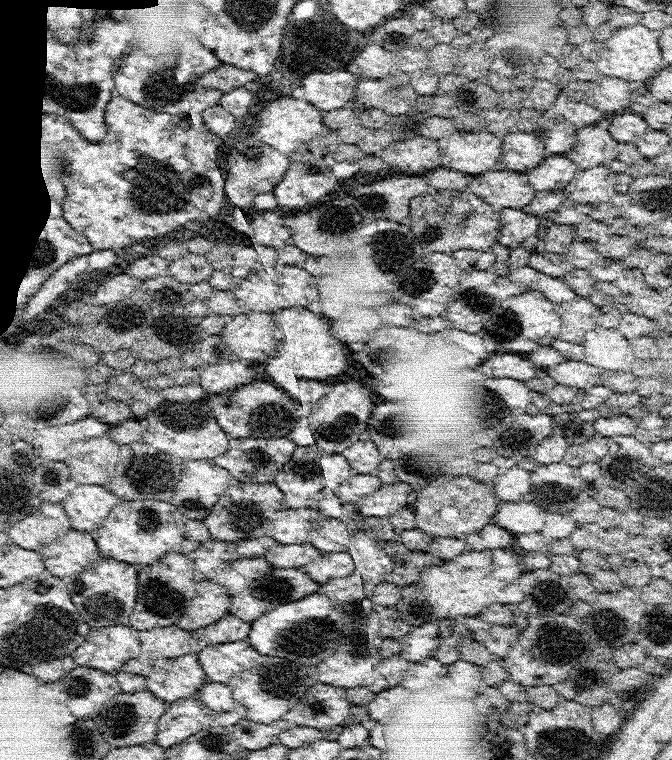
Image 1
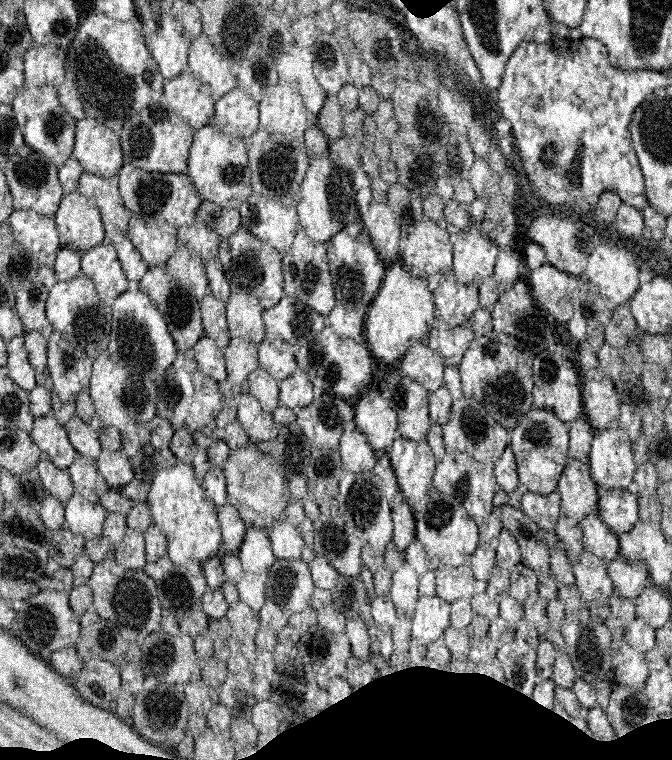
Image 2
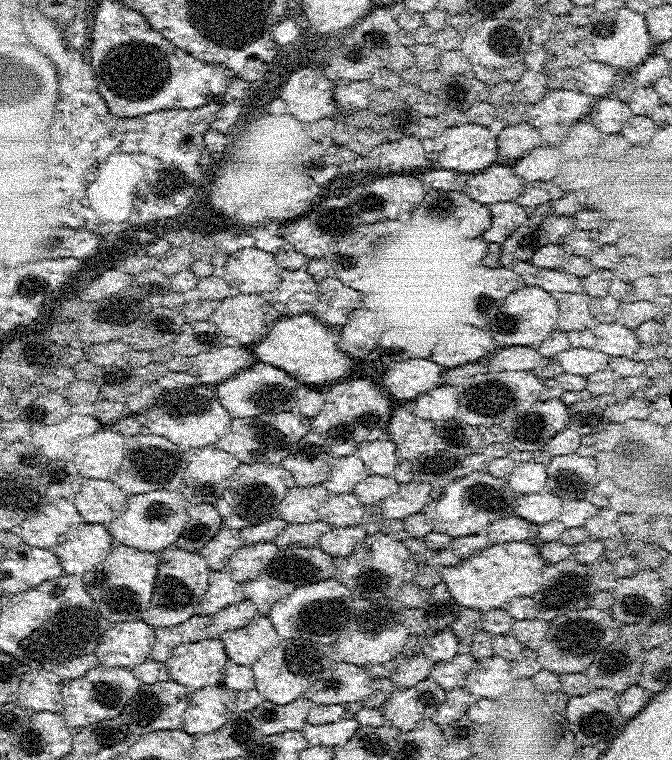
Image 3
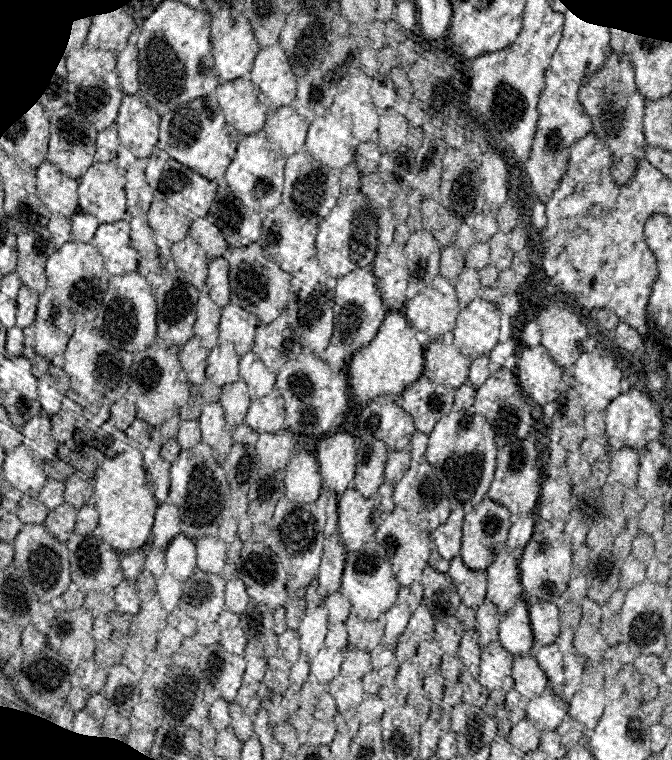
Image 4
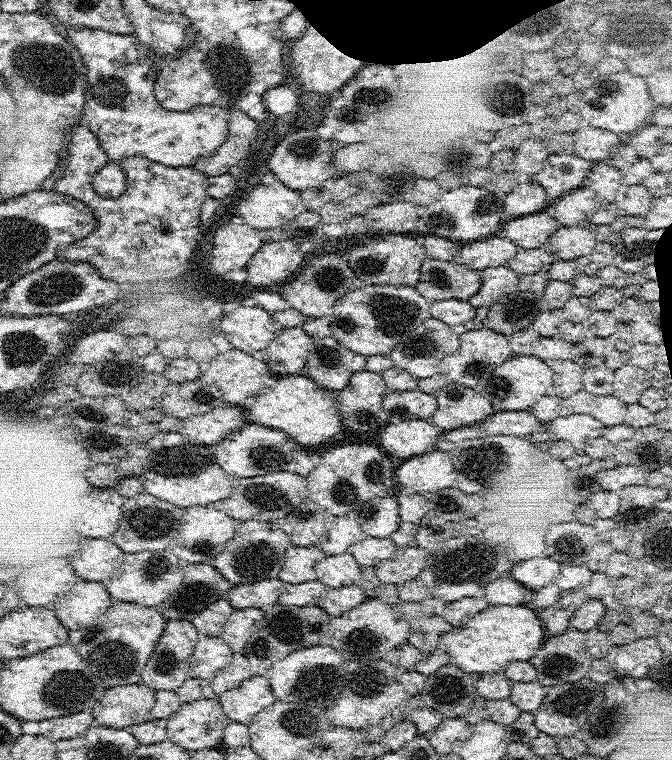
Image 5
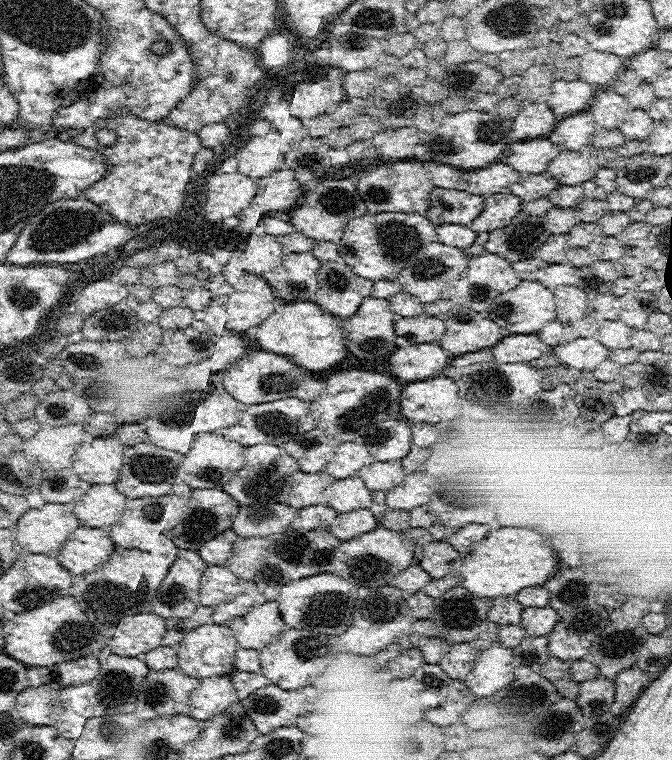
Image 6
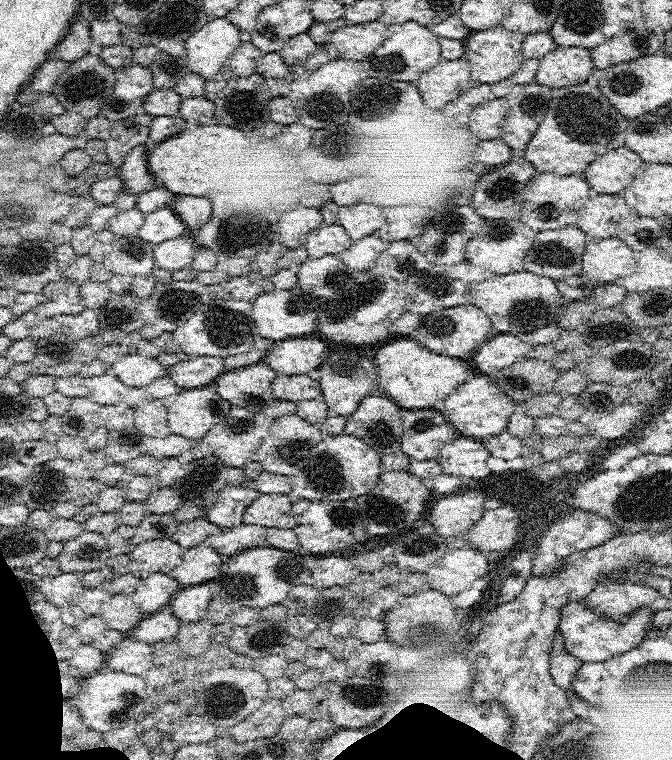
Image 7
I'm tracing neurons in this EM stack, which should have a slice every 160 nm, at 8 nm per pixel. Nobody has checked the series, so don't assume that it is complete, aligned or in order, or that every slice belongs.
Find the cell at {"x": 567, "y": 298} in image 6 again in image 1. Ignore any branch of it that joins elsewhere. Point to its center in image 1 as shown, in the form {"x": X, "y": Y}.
{"x": 577, "y": 316}

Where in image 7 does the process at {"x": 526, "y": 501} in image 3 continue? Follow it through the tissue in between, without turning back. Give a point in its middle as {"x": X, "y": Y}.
{"x": 159, "y": 225}

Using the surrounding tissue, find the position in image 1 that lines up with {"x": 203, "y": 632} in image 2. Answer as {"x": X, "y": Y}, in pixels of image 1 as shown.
{"x": 591, "y": 579}

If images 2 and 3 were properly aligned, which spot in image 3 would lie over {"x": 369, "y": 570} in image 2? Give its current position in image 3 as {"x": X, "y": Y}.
{"x": 561, "y": 395}

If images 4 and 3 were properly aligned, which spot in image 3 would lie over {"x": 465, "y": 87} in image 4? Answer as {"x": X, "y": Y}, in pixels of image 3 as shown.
{"x": 18, "y": 333}

